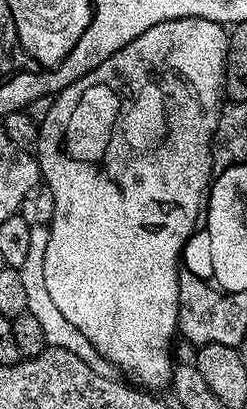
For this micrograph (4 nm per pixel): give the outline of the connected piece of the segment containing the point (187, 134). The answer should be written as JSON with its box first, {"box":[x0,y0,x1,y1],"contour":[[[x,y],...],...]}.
{"box":[35,18,228,390],"contour":[[[178,18],[177,20],[167,20],[166,22],[158,22],[158,26],[150,26],[150,30],[146,30],[142,34],[138,34],[138,38],[134,38],[134,42],[130,42],[126,46],[122,46],[122,50],[118,50],[110,58],[106,58],[106,62],[99,64],[94,70],[90,70],[82,78],[78,78],[78,82],[74,82],[69,88],[64,88],[61,92],[56,93],[52,104],[45,114],[44,120],[39,121],[40,133],[38,134],[38,146],[35,150],[35,158],[40,163],[40,174],[43,183],[50,190],[50,194],[54,194],[54,218],[48,228],[48,245],[46,246],[46,254],[44,255],[44,265],[46,266],[46,291],[49,292],[50,298],[54,301],[54,306],[58,306],[58,310],[66,317],[66,322],[71,322],[73,326],[78,326],[78,330],[82,330],[82,334],[86,334],[88,341],[94,346],[94,350],[98,350],[100,356],[105,356],[117,369],[120,368],[125,372],[125,377],[133,376],[137,385],[143,386],[148,390],[160,390],[160,388],[169,383],[172,378],[172,369],[174,367],[174,359],[172,360],[172,339],[178,336],[178,306],[180,305],[180,274],[182,265],[180,265],[180,255],[184,252],[184,243],[192,236],[192,231],[197,231],[198,221],[202,216],[202,205],[206,200],[206,193],[210,187],[210,181],[213,179],[212,171],[212,154],[214,151],[214,137],[216,127],[220,121],[222,111],[222,103],[225,99],[224,94],[224,63],[226,62],[226,50],[228,49],[228,32],[225,25],[207,20],[206,18]]]}

